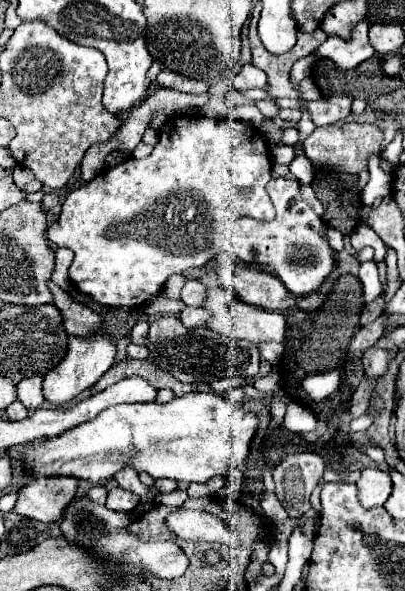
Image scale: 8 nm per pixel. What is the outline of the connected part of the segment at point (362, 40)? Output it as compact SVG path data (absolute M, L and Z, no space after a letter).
M362 21L352 29L352 41L344 41L340 37L328 37L316 49L316 55L334 61L334 65L342 71L358 67L362 61L374 55L374 47L368 43L368 23Z

